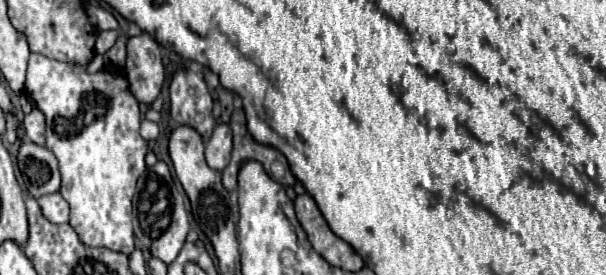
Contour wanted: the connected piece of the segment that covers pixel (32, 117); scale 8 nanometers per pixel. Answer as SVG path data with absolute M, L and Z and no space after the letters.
M34 108L26 118L24 118L24 130L26 130L26 136L34 142L34 144L40 144L44 146L46 144L46 136L44 136L44 114Z

